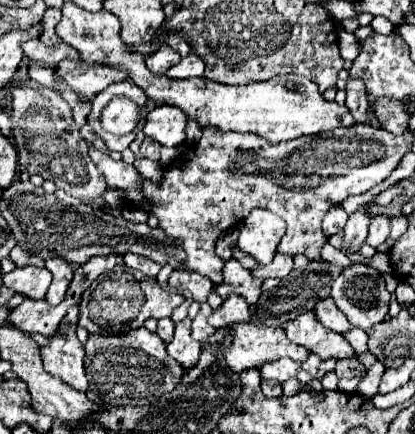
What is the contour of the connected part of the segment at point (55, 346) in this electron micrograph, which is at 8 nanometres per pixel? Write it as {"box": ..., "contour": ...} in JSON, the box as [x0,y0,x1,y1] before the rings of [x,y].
{"box":[42,307,88,391],"contour":[[[70,307],[66,317],[62,319],[56,335],[50,337],[48,345],[44,345],[42,361],[44,369],[68,383],[78,391],[88,389],[88,381],[84,375],[84,347],[76,337],[76,323],[78,323],[78,307]]]}

